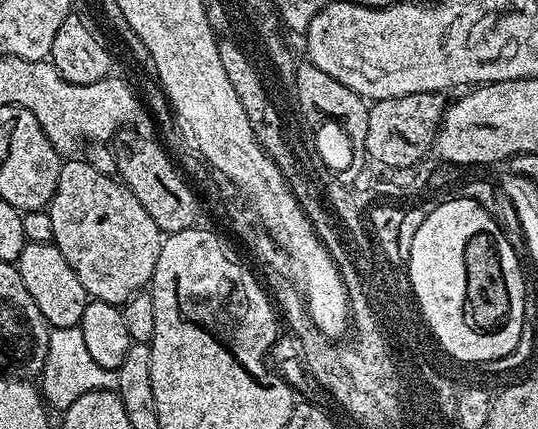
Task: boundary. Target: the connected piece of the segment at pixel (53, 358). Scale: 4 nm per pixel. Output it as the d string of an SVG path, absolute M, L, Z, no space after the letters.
M80 326L51 329L48 356L45 358L45 366L42 368L40 377L40 391L43 399L53 411L66 411L72 402L92 390L115 391L117 387L117 371L99 366L93 361L92 354L89 353L88 346L85 345L84 334Z

